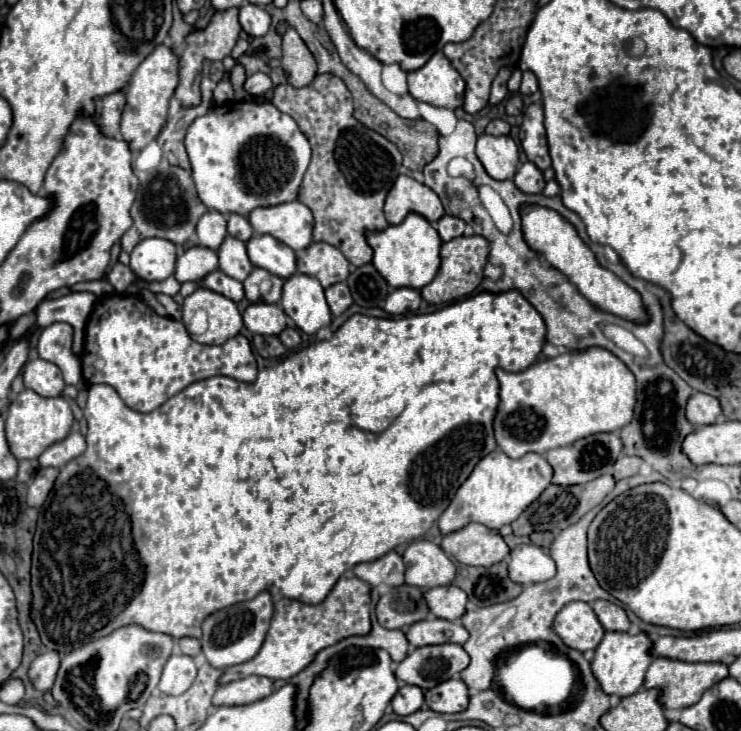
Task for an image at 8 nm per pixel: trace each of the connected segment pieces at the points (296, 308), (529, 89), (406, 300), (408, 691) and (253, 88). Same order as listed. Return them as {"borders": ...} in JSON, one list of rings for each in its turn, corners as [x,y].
{"borders":[[[[296,273],[284,281],[282,301],[284,313],[296,323],[296,327],[308,335],[314,335],[322,327],[330,327],[332,313],[324,299],[324,289],[318,279]]],[[[524,71],[522,75],[522,85],[520,85],[520,93],[522,95],[532,95],[538,91],[538,79],[532,71]]],[[[402,287],[402,289],[396,289],[394,293],[390,293],[384,309],[390,315],[402,315],[402,313],[408,313],[408,311],[416,311],[420,307],[420,301],[422,301],[422,297],[416,289]]],[[[404,685],[392,699],[392,709],[398,715],[410,715],[424,705],[424,691],[416,685]]],[[[254,73],[254,75],[248,77],[246,83],[244,83],[244,89],[246,89],[248,93],[256,95],[256,97],[264,95],[264,93],[270,91],[272,87],[274,87],[274,85],[272,85],[272,81],[270,81],[270,77],[268,77],[266,73]]]]}

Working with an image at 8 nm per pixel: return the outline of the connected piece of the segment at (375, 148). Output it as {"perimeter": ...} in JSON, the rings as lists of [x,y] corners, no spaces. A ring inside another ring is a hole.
{"perimeter":[[[316,75],[316,79],[302,89],[296,89],[292,85],[278,85],[274,89],[272,103],[288,113],[300,127],[300,131],[306,135],[306,139],[312,145],[312,161],[310,167],[304,175],[302,189],[300,189],[300,203],[308,205],[314,213],[314,241],[326,241],[334,247],[338,247],[344,257],[352,265],[366,265],[372,261],[372,249],[366,241],[366,231],[384,231],[388,227],[388,221],[384,217],[384,201],[388,191],[392,189],[396,177],[400,175],[402,167],[402,153],[392,141],[386,141],[380,133],[364,127],[360,121],[354,119],[352,115],[352,97],[350,91],[346,89],[344,81],[334,75]]]}

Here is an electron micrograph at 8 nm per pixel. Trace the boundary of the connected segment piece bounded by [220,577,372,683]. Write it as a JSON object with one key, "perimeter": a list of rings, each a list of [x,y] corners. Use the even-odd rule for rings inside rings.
{"perimeter":[[[342,577],[330,595],[320,605],[306,605],[296,599],[280,597],[274,601],[274,619],[266,641],[258,655],[242,665],[228,667],[220,679],[220,683],[230,683],[240,677],[260,675],[268,679],[284,679],[290,681],[302,669],[306,669],[318,651],[336,645],[338,641],[352,637],[352,635],[368,635],[370,625],[370,591],[372,587],[358,577],[346,579]]]}

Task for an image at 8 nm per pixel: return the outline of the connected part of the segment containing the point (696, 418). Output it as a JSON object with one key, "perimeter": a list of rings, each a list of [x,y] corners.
{"perimeter":[[[694,393],[686,405],[686,417],[694,427],[712,425],[722,417],[720,401],[706,393]]]}

